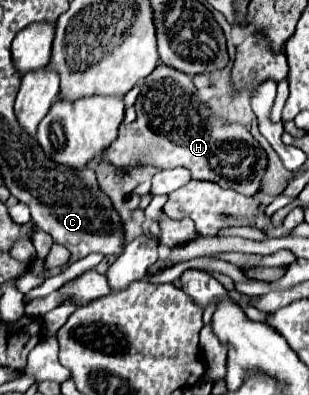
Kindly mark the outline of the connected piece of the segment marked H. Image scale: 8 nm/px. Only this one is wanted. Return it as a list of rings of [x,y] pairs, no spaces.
[[[165,64],[159,68],[163,68],[163,74],[151,74],[143,80],[141,94],[135,102],[137,120],[119,128],[117,140],[107,148],[109,162],[119,168],[129,164],[129,160],[141,160],[141,164],[157,168],[185,166],[197,180],[211,180],[223,188],[253,196],[261,186],[267,166],[267,156],[259,142],[245,126],[223,124],[195,108],[191,76],[175,68],[165,68]]]

